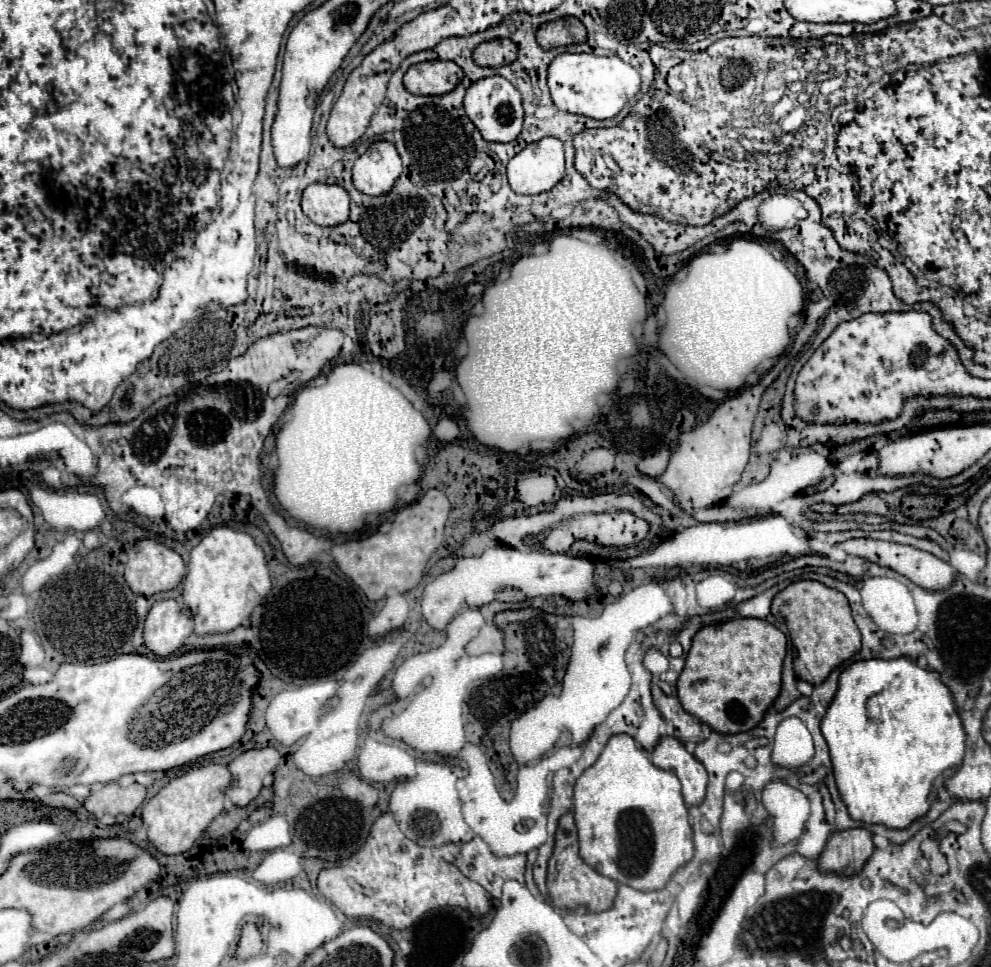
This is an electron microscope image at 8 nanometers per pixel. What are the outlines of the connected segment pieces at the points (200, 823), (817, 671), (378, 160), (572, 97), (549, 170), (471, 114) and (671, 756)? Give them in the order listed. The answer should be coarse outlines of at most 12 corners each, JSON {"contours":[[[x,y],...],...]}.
{"contours":[[[208,764],[144,804],[148,842],[182,854],[224,810],[232,776]],[[816,580],[772,602],[796,676],[822,684],[860,652],[848,600]],[[372,144],[354,162],[354,188],[392,190],[402,174],[394,144]],[[560,54],[548,68],[554,104],[614,118],[638,94],[618,56]],[[558,138],[528,144],[508,164],[510,188],[542,194],[564,176]],[[502,76],[466,90],[466,116],[488,142],[522,132],[520,92]],[[662,738],[652,764],[676,772],[684,802],[704,802],[706,768],[672,738]]]}

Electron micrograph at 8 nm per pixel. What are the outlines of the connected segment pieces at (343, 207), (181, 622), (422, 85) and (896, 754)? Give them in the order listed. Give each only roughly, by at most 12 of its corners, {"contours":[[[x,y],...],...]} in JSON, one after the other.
{"contours":[[[312,184],[302,210],[318,226],[348,220],[350,196],[340,184]],[[180,600],[156,602],[144,622],[144,646],[176,654],[192,614]],[[446,60],[408,68],[404,86],[416,96],[442,96],[464,78]],[[854,662],[822,720],[850,818],[908,828],[960,768],[936,672]]]}

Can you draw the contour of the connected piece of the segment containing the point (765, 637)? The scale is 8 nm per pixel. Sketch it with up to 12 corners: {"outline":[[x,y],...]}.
{"outline":[[702,628],[678,680],[718,734],[754,730],[782,688],[786,636]]}

